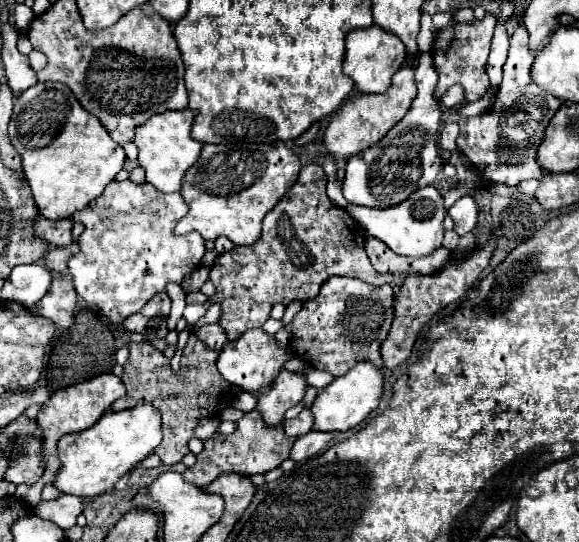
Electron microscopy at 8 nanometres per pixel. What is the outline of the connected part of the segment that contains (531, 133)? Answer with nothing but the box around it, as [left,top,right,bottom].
[456,25,562,185]

